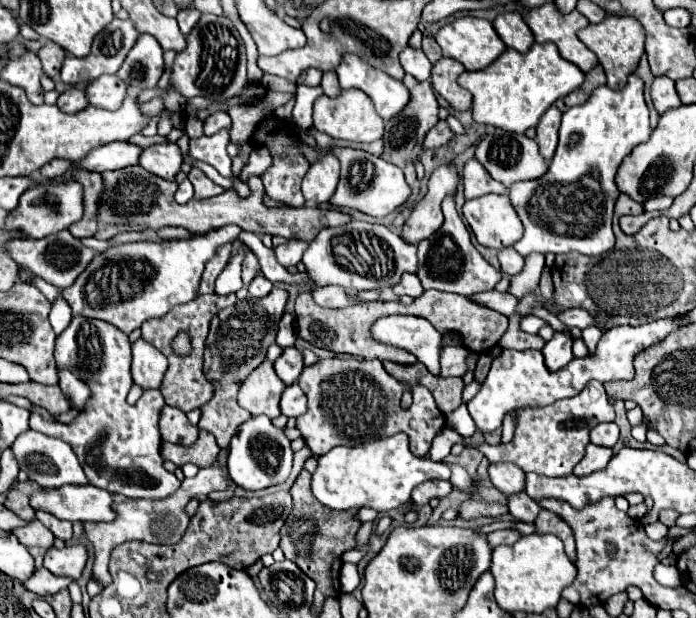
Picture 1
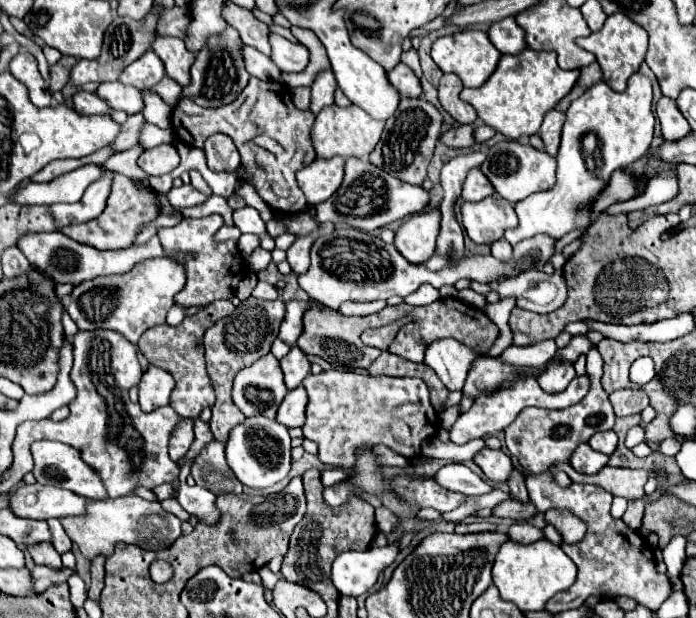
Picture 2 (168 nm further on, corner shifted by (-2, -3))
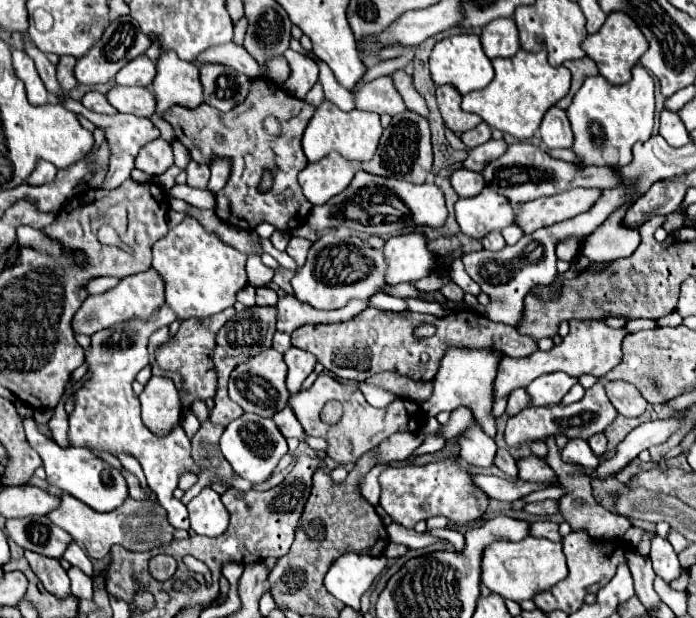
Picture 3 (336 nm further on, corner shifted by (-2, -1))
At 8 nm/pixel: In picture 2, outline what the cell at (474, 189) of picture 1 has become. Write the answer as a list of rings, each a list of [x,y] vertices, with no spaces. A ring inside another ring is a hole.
[[[471,169],[463,181],[463,191],[461,197],[465,201],[481,201],[489,195],[493,195],[493,187],[487,181],[487,177],[481,173],[481,169]]]

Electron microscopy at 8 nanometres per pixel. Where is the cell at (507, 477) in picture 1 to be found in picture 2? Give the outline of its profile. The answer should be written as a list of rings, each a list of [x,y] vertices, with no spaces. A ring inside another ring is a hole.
[[[483,447],[483,451],[475,453],[475,457],[471,461],[475,465],[479,465],[481,471],[487,475],[487,479],[491,479],[495,483],[507,481],[509,479],[509,473],[513,469],[513,463],[511,463],[509,455],[505,455],[501,449]]]

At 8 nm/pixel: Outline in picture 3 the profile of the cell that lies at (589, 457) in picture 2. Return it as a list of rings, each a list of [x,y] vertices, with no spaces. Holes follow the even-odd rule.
[[[571,439],[567,445],[565,445],[565,449],[561,451],[561,459],[565,461],[565,463],[579,463],[579,465],[583,465],[583,467],[587,467],[587,469],[595,469],[595,467],[599,467],[599,457],[591,451],[591,447],[589,447],[589,443],[587,441],[583,441],[583,439]]]

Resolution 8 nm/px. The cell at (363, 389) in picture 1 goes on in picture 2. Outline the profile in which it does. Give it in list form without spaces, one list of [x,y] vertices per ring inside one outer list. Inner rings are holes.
[[[323,371],[319,375],[309,375],[303,381],[307,389],[307,421],[303,425],[303,435],[319,445],[319,459],[333,467],[351,469],[355,465],[355,449],[359,445],[383,443],[395,453],[415,459],[419,455],[421,443],[435,435],[439,417],[429,403],[429,389],[421,379],[397,379],[397,377],[371,377],[367,373],[347,373],[347,371]]]

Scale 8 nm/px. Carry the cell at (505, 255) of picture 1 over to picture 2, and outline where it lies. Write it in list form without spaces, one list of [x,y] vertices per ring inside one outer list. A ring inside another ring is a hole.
[[[505,239],[493,241],[493,243],[491,243],[491,255],[493,255],[495,259],[499,259],[499,261],[509,261],[509,259],[511,259],[511,245],[509,245]]]

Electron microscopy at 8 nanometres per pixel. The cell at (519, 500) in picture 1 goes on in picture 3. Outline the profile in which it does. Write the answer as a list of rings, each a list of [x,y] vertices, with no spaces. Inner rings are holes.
[[[499,449],[497,457],[495,457],[495,465],[509,477],[517,477],[519,469],[517,469],[517,461],[511,457],[511,453],[507,449]]]

